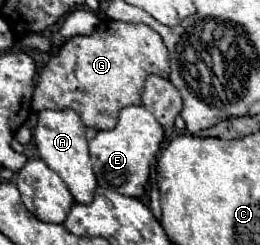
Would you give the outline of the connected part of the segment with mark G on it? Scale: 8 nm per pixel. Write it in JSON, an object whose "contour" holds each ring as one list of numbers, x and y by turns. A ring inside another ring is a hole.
{"contour":[[103,20,89,36,75,36,61,44,59,54,51,56,39,72,33,92,33,110,75,110,81,120,95,130,111,130,119,110,141,102,147,74,169,76,169,54,161,36,145,24]]}

